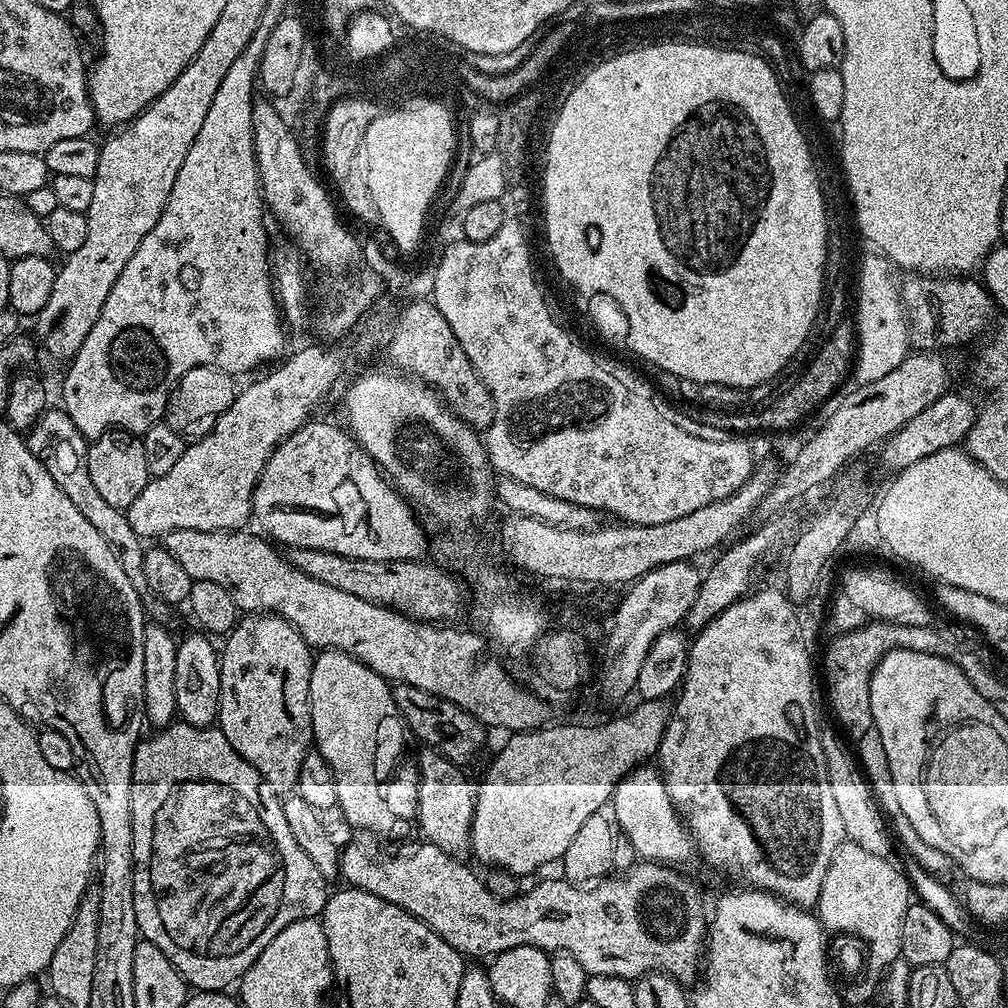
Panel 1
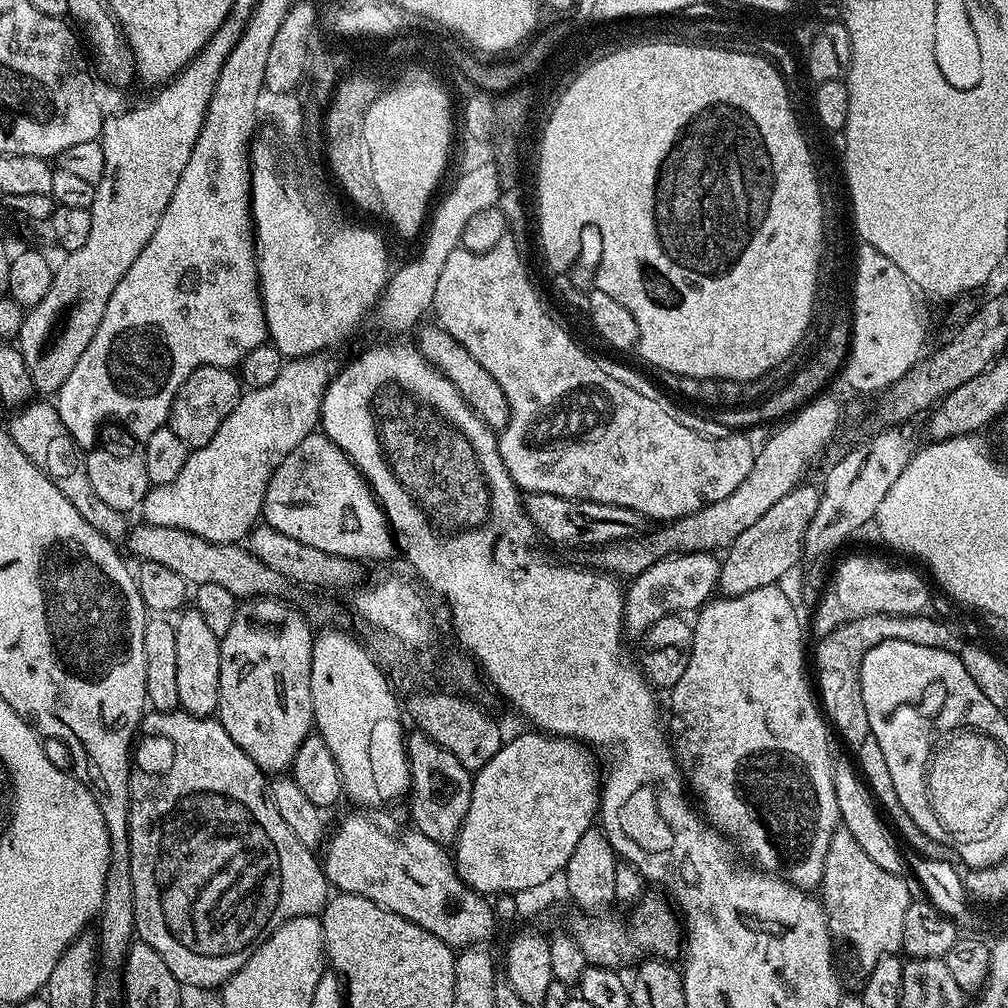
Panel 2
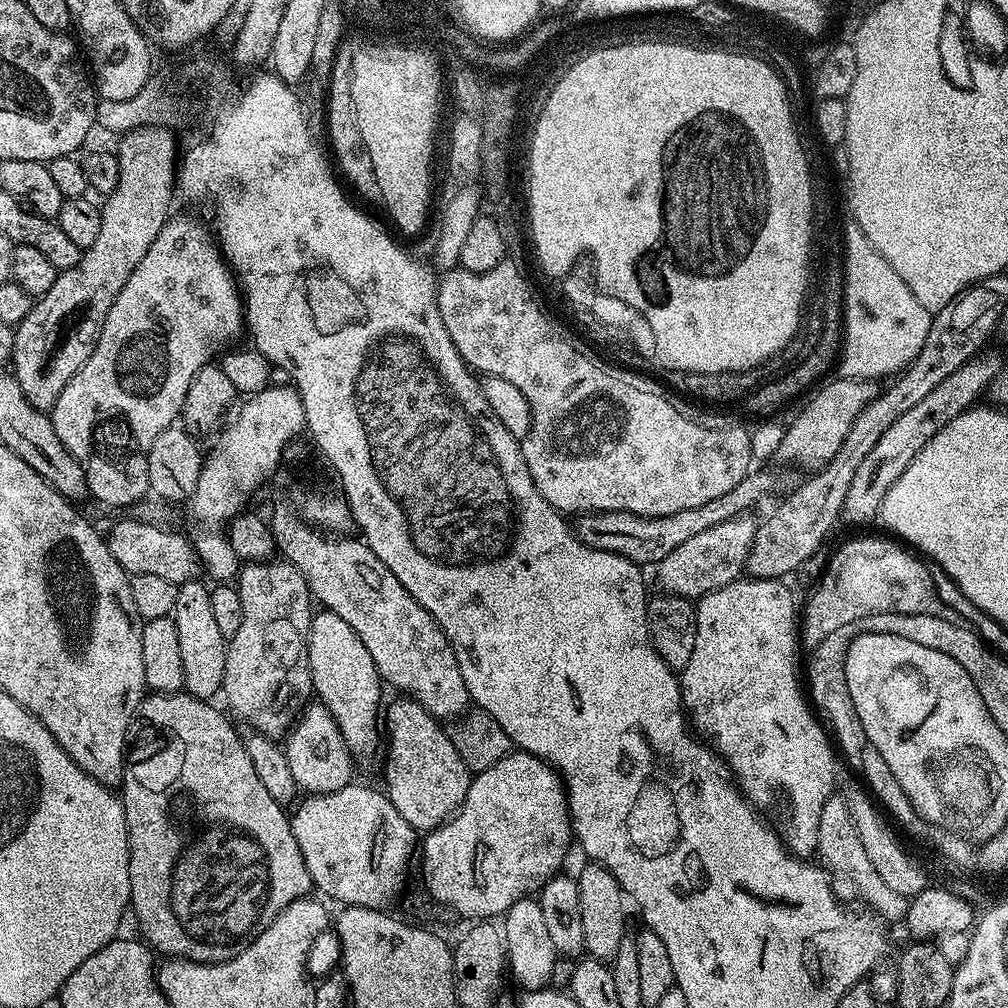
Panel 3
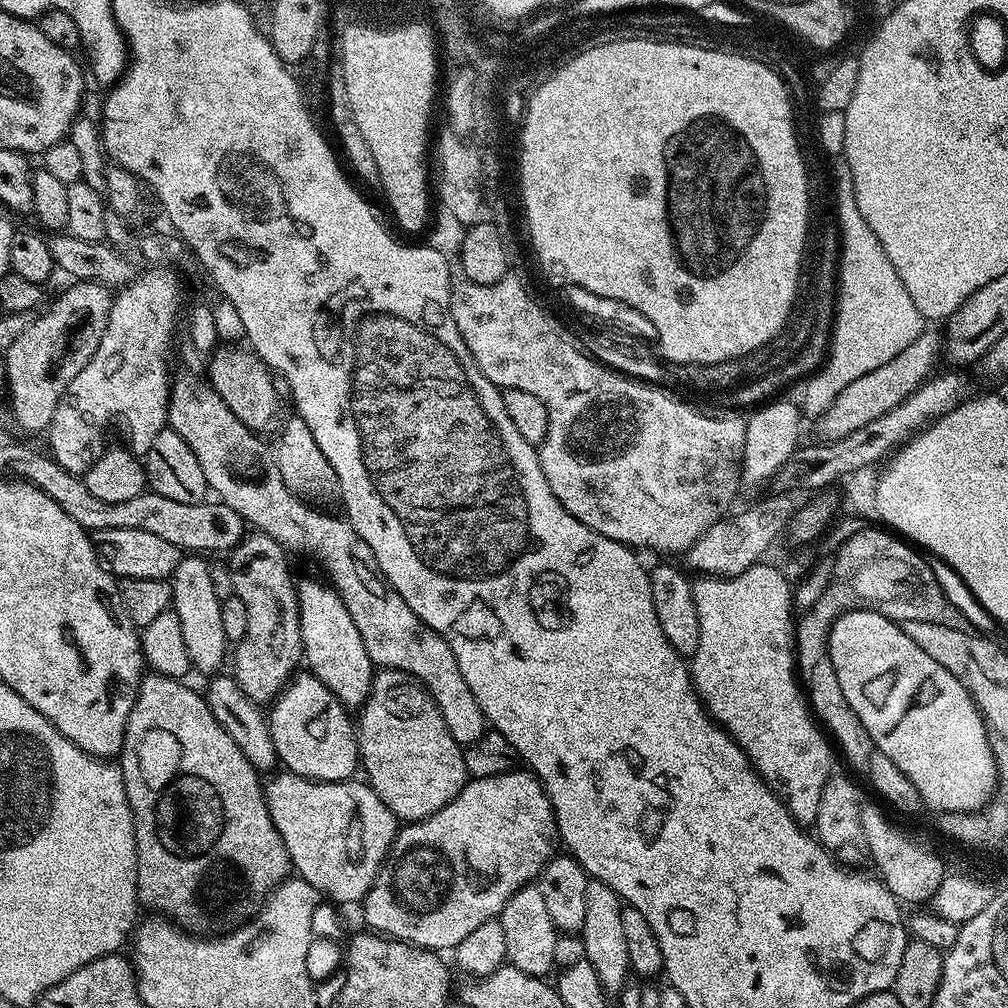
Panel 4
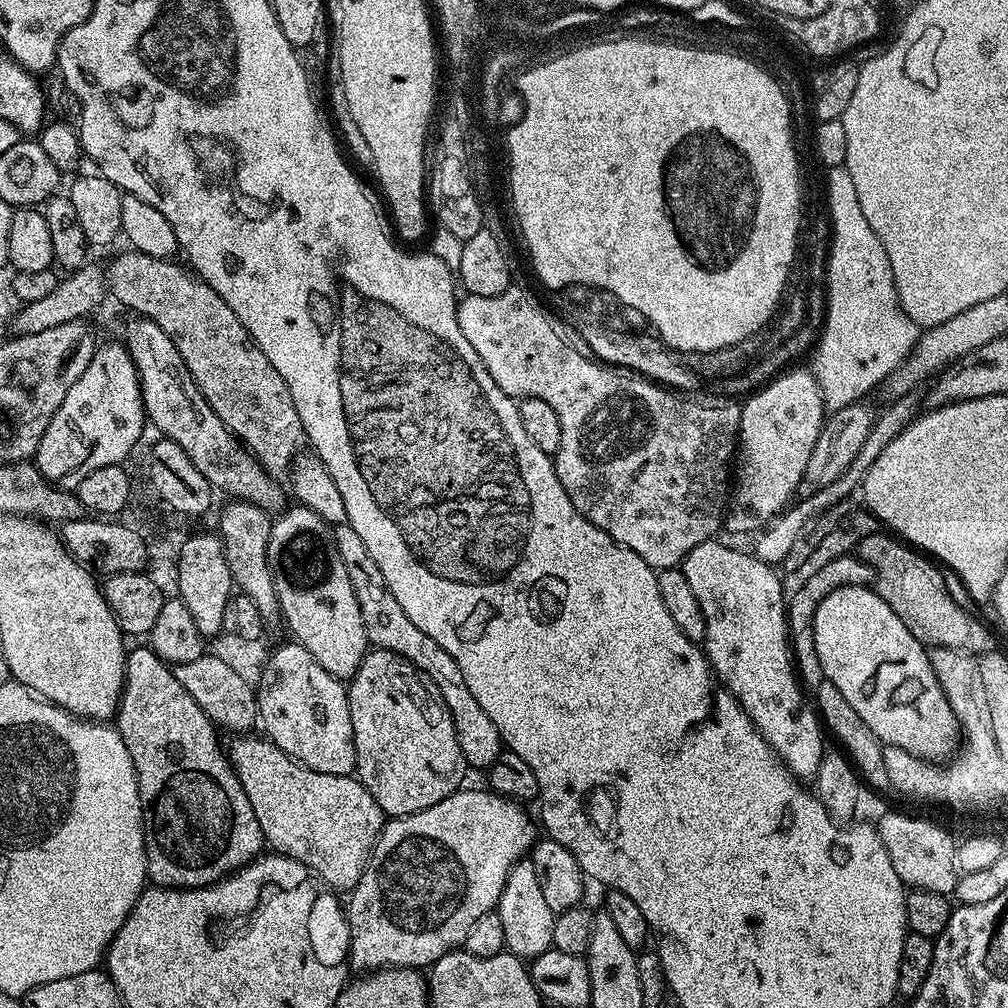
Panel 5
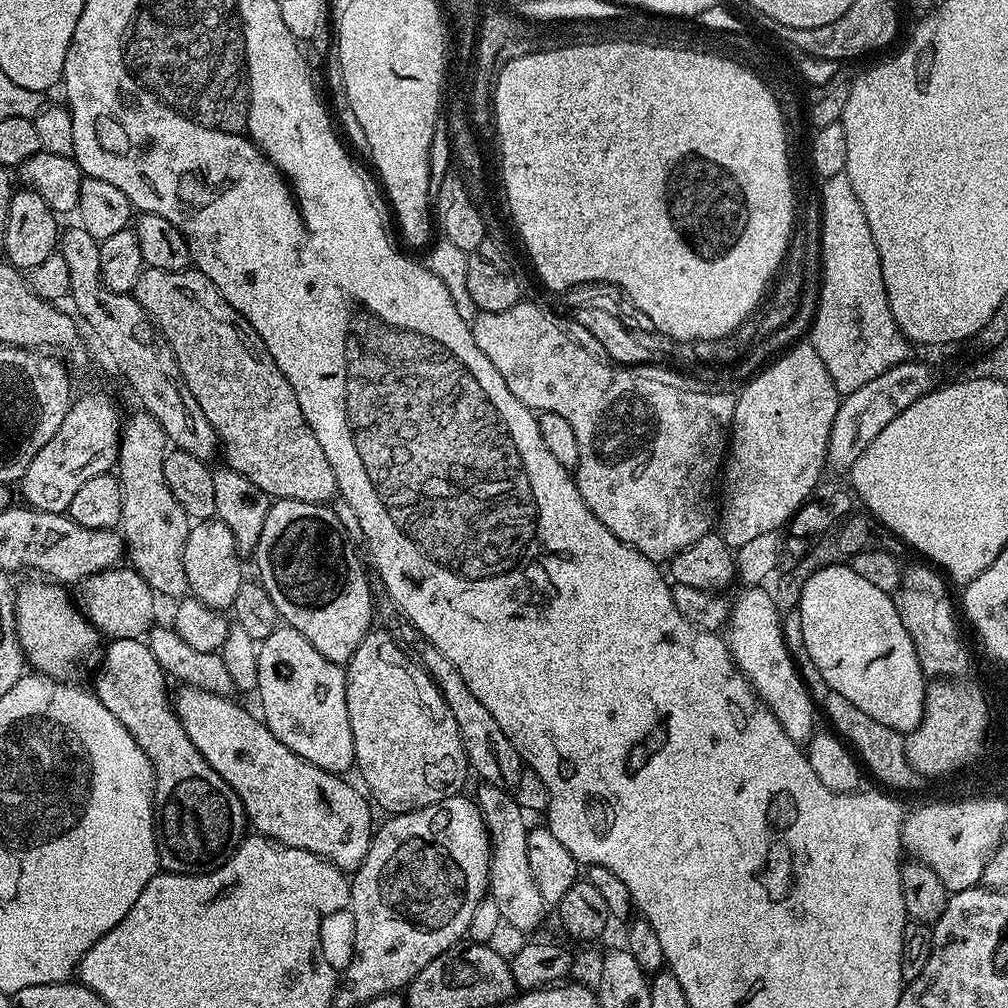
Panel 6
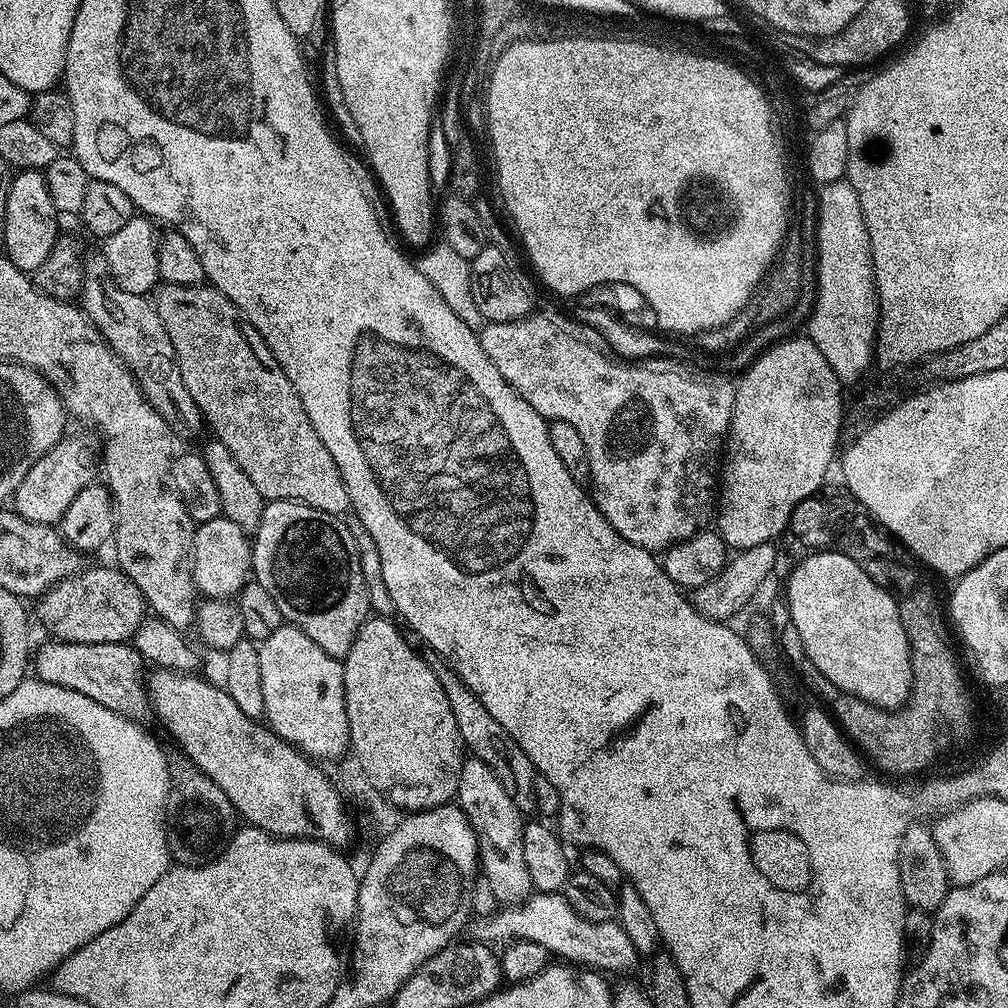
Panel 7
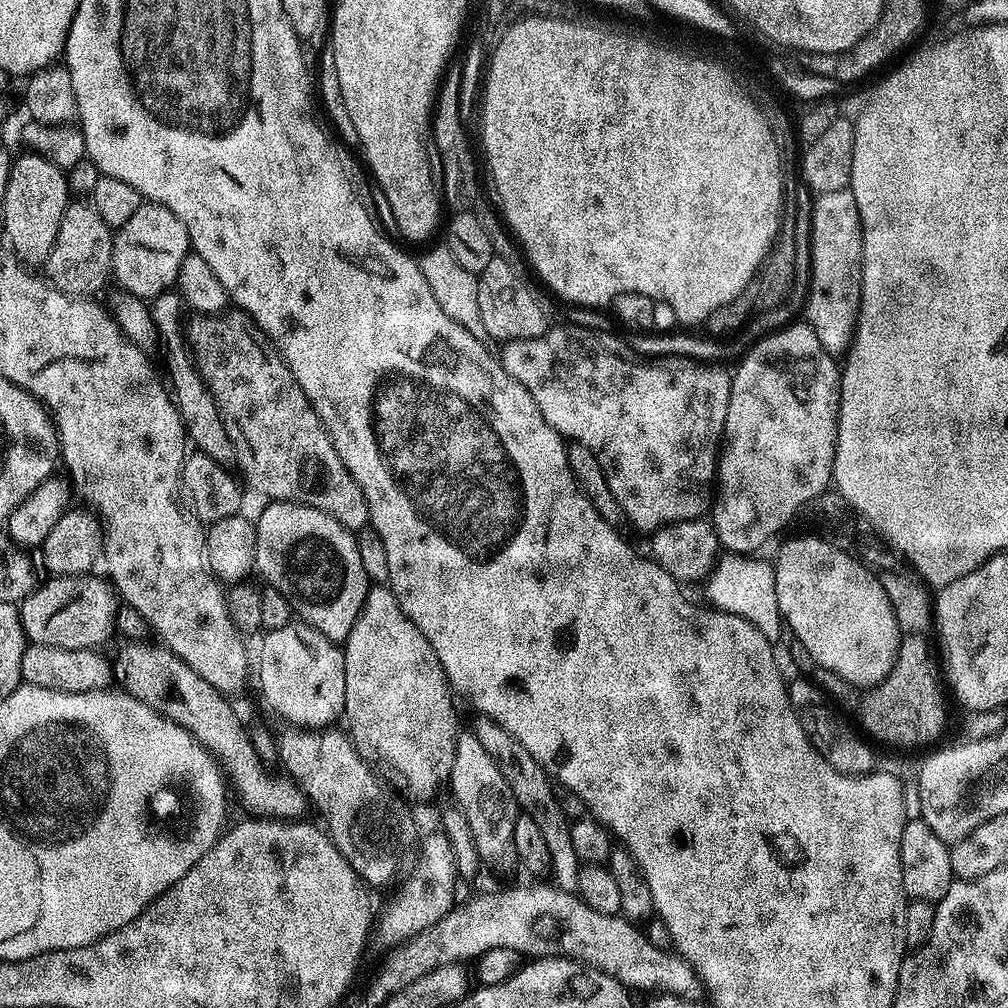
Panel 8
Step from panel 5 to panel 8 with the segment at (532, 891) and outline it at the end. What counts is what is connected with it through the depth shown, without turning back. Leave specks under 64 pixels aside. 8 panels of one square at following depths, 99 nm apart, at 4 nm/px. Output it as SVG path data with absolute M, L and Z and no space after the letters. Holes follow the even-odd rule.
M468 730L461 731L456 738L451 788L456 795L455 807L466 814L466 822L470 822L470 834L474 834L474 846L478 846L481 865L496 872L517 871L514 850L514 822L518 815L516 799L506 778L502 778L502 770L494 766L494 758L486 754L482 742L478 742L478 738Z

